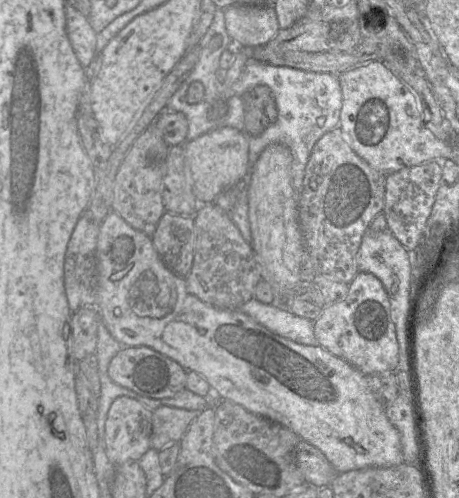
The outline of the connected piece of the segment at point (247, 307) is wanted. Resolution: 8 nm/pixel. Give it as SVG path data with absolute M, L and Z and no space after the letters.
M253 298L238 310L283 338L306 346L318 345L314 334L314 322L294 315L285 307L264 304Z

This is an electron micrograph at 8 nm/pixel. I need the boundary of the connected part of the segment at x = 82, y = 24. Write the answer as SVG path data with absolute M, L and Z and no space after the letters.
M65 2L66 33L74 53L84 68L92 66L96 58L97 33L88 17L84 16L70 3Z

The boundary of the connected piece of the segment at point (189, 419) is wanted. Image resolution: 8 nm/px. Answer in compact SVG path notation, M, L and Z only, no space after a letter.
M170 406L158 407L152 412L150 448L160 451L171 443L179 443L199 412Z

